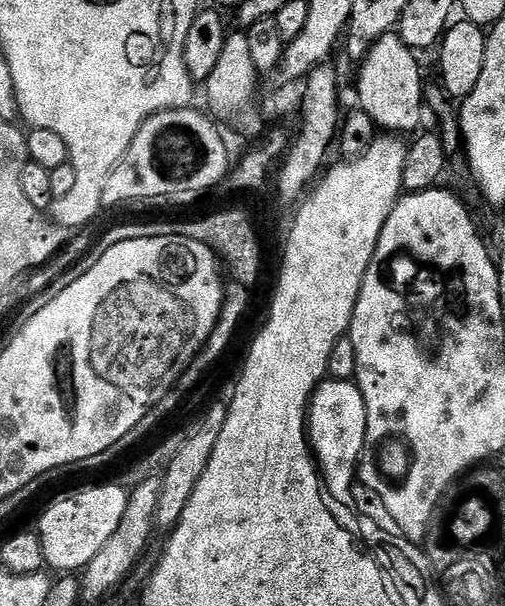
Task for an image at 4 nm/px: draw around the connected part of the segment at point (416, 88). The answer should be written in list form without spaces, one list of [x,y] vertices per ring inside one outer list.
[[[396,32],[380,37],[367,56],[359,62],[361,74],[357,77],[356,104],[376,123],[378,130],[393,135],[409,135],[421,121],[423,110],[423,84],[418,54],[403,43]]]

